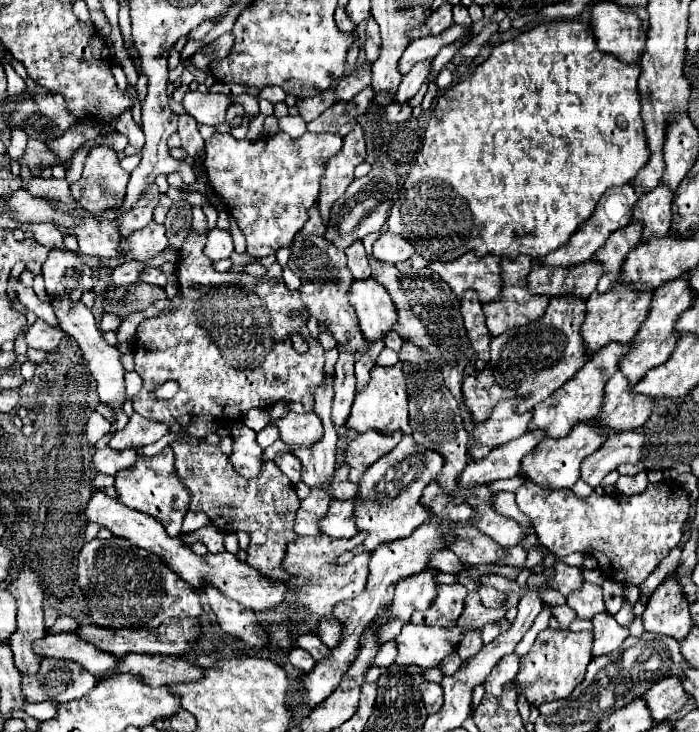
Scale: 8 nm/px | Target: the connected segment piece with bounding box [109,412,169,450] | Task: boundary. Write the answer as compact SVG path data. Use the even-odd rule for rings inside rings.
M133 414L127 422L127 426L119 432L113 434L113 438L109 440L109 448L113 450L127 450L127 448L143 448L147 444L157 442L159 438L163 438L165 434L169 434L169 428L161 422L155 420L147 420L141 414Z

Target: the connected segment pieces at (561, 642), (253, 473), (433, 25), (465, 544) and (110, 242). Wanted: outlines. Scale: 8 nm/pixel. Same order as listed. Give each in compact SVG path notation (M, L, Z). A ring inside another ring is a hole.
M545 628L539 632L535 646L529 650L527 656L521 658L519 664L519 674L517 674L517 684L525 698L539 706L543 702L553 702L567 698L577 684L583 682L587 664L591 662L591 644L593 644L593 634L591 632L571 632L571 630L553 630Z
M235 422L231 428L231 436L235 440L231 464L245 478L259 478L263 466L263 450L255 442L255 432L243 422Z
M445 4L429 16L429 22L425 22L423 28L415 28L409 34L409 38L419 38L419 36L427 36L427 34L441 34L443 30L447 30L451 26L453 26L453 6Z
M465 522L457 524L455 534L457 534L457 540L449 548L459 556L461 562L467 562L467 564L497 564L507 554L507 550L501 544L497 544L493 538L471 528Z
M87 218L83 224L77 226L77 230L65 230L59 226L59 230L67 234L75 234L79 238L79 250L87 256L119 256L119 234L117 234L117 222L95 222L93 218Z

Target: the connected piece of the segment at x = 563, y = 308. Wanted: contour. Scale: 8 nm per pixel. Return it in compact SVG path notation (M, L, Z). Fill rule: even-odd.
M575 294L555 296L541 320L517 330L509 330L491 340L491 368L499 386L515 390L525 396L525 402L517 406L519 412L531 410L535 404L543 402L549 394L561 388L585 362L589 362L589 352L581 338L581 326L585 322L585 300Z

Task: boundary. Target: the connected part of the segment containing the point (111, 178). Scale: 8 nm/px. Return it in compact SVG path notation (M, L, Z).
M95 146L89 150L83 174L77 182L71 184L71 196L89 212L103 212L109 208L117 208L123 202L125 186L129 182L129 174L119 166L119 158L109 146Z

